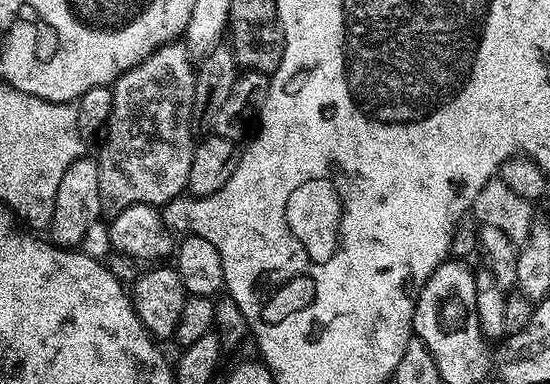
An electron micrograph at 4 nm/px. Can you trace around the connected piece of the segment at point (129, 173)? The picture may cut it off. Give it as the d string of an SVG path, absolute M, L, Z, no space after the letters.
M180 41L159 47L116 80L112 112L98 153L101 209L105 216L143 203L159 208L185 194L194 150L188 114L194 111L195 97L194 60Z

